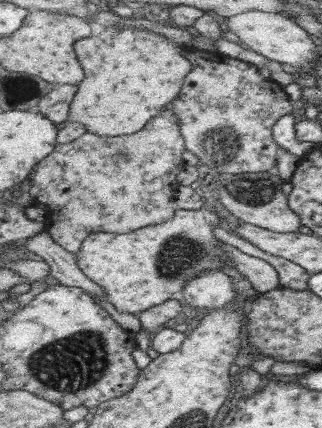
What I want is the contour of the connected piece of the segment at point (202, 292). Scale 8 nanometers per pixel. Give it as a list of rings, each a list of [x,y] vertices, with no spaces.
[[[211,269],[211,272],[205,272],[191,280],[183,290],[183,295],[186,303],[199,311],[225,309],[238,296],[232,278],[217,269]]]

